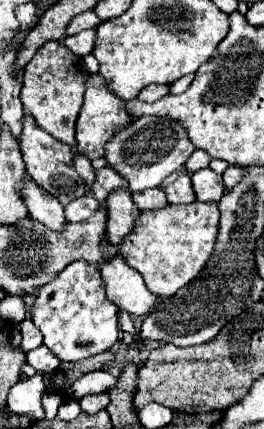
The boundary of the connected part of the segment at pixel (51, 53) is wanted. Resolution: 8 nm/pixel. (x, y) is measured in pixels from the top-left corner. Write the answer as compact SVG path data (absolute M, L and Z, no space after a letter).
M46 42L34 58L24 68L24 82L20 100L24 104L24 114L32 116L36 126L52 134L56 140L68 144L74 150L74 168L86 180L86 186L92 188L94 184L94 168L86 156L82 156L76 148L76 118L84 102L84 82L88 80L86 68L82 68L82 58L74 56L64 44L60 42Z

